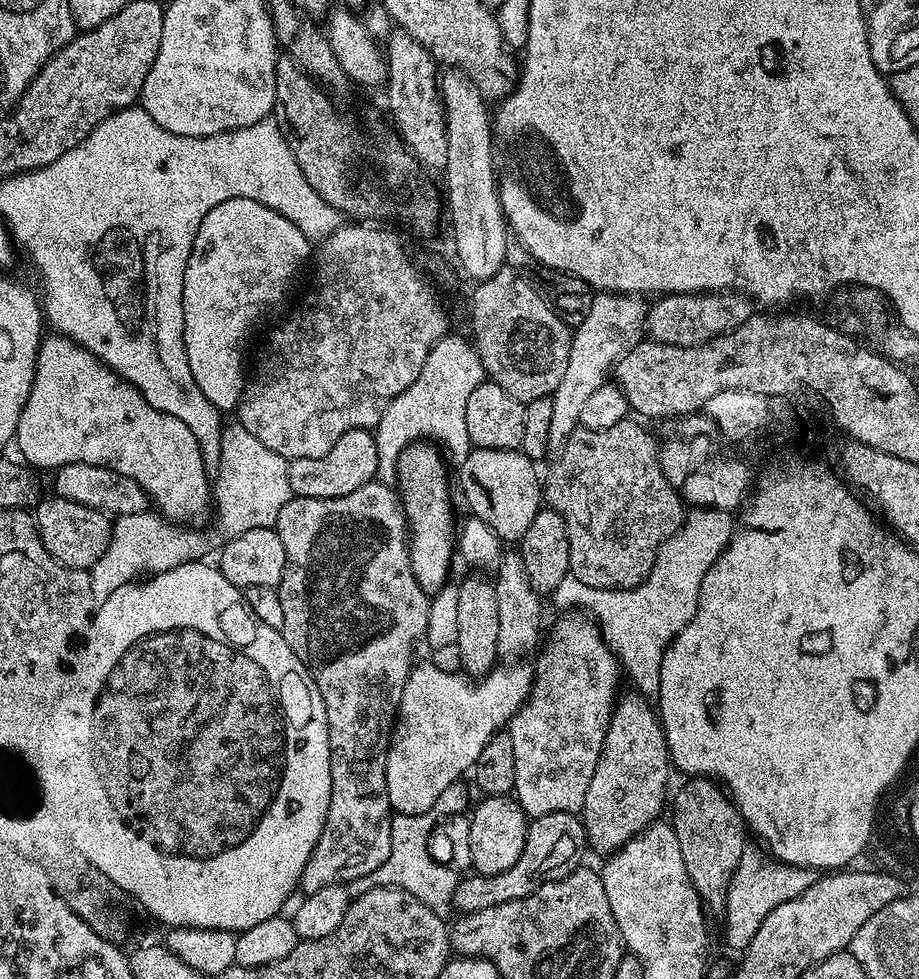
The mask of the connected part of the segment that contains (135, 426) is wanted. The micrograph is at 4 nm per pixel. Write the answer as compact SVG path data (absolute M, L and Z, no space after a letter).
M48 334L41 339L40 349L36 355L34 382L30 390L30 398L26 398L26 406L20 411L14 437L14 448L20 451L19 459L36 470L41 470L40 468L57 470L67 464L93 464L94 466L102 466L103 468L114 470L126 478L134 478L134 482L138 482L138 486L142 486L142 490L148 495L149 501L155 507L156 504L160 507L160 512L164 515L161 517L167 518L172 522L188 522L192 512L204 512L207 508L209 511L210 508L210 474L204 465L202 450L198 446L198 438L194 438L194 434L190 434L189 428L186 427L186 422L178 422L178 418L174 418L170 414L150 406L150 402L146 402L146 398L133 384L126 382L117 372L107 368L93 352L86 350L80 344L75 344L73 340L67 340L59 334Z

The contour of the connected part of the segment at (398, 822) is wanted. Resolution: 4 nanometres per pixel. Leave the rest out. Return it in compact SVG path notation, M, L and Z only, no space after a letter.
M393 815L390 858L386 858L386 862L382 862L382 866L378 866L378 870L357 880L351 880L346 885L349 897L361 896L366 894L366 890L375 888L401 888L414 894L414 898L418 898L418 902L430 906L430 910L441 914L447 913L446 910L450 908L452 896L456 892L458 872L447 863L439 864L432 857L432 852L428 849L428 840L424 837L424 822L426 822L424 816Z

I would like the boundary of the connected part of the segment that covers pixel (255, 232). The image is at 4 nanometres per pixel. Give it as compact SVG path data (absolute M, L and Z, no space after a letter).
M230 198L230 202L222 202L222 206L214 206L214 210L210 210L210 214L206 214L206 218L202 218L202 226L198 226L198 234L194 238L194 246L188 255L184 285L182 286L184 345L186 346L186 358L190 362L190 374L194 374L194 382L198 382L198 388L206 394L206 398L210 398L212 405L215 408L219 408L221 413L228 414L231 408L233 411L239 405L242 394L244 393L244 385L246 383L244 347L248 344L248 335L251 334L252 327L263 316L270 315L283 302L284 295L288 292L288 287L295 282L296 275L300 272L300 267L307 260L309 263L313 252L313 245L306 238L306 234L302 234L302 230L298 230L298 226L294 226L294 222L290 222L290 218L282 218L282 214L278 214L278 210L270 210L270 206L262 206L262 202L254 202L250 198Z

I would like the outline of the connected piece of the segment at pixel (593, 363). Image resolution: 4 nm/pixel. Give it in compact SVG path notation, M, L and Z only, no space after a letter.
M636 294L593 295L590 310L575 325L570 346L570 362L566 362L566 375L558 382L558 390L550 397L549 449L558 450L566 438L580 427L582 409L594 390L601 388L609 379L616 361L622 359L631 348L645 339L649 305Z

